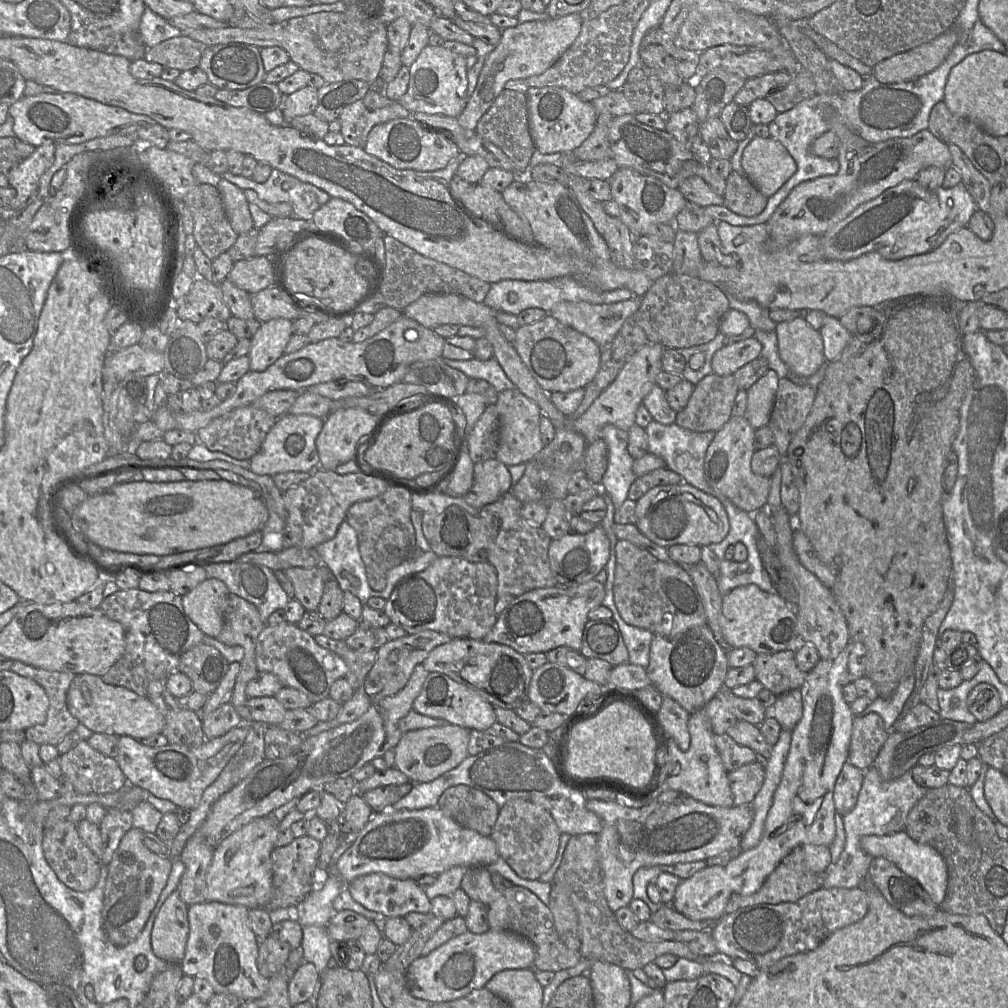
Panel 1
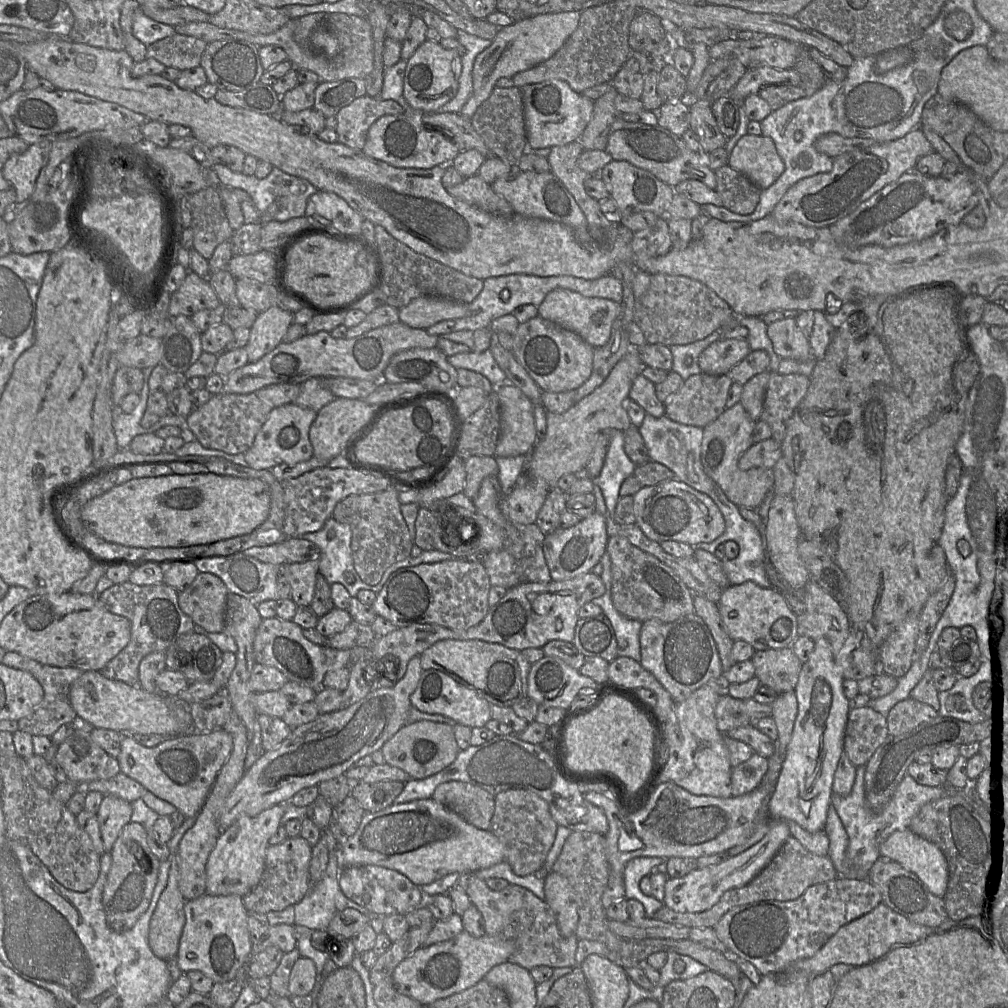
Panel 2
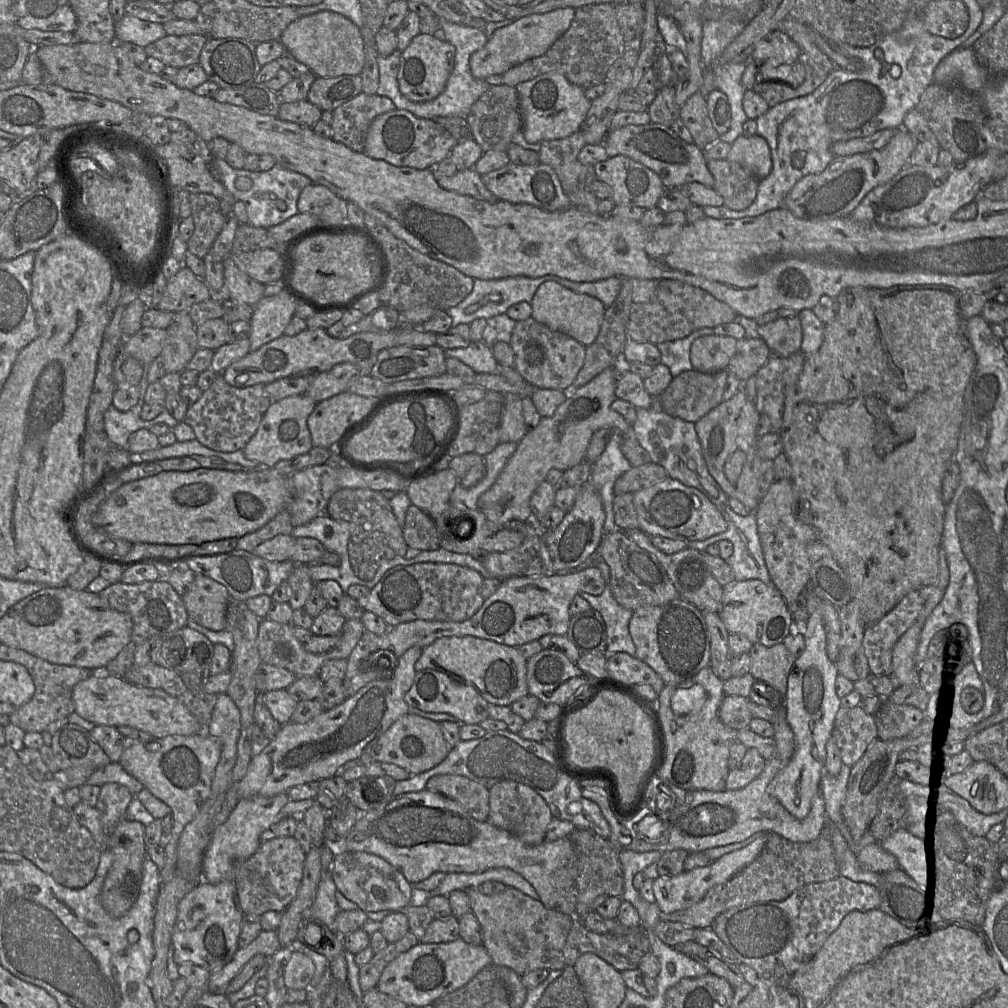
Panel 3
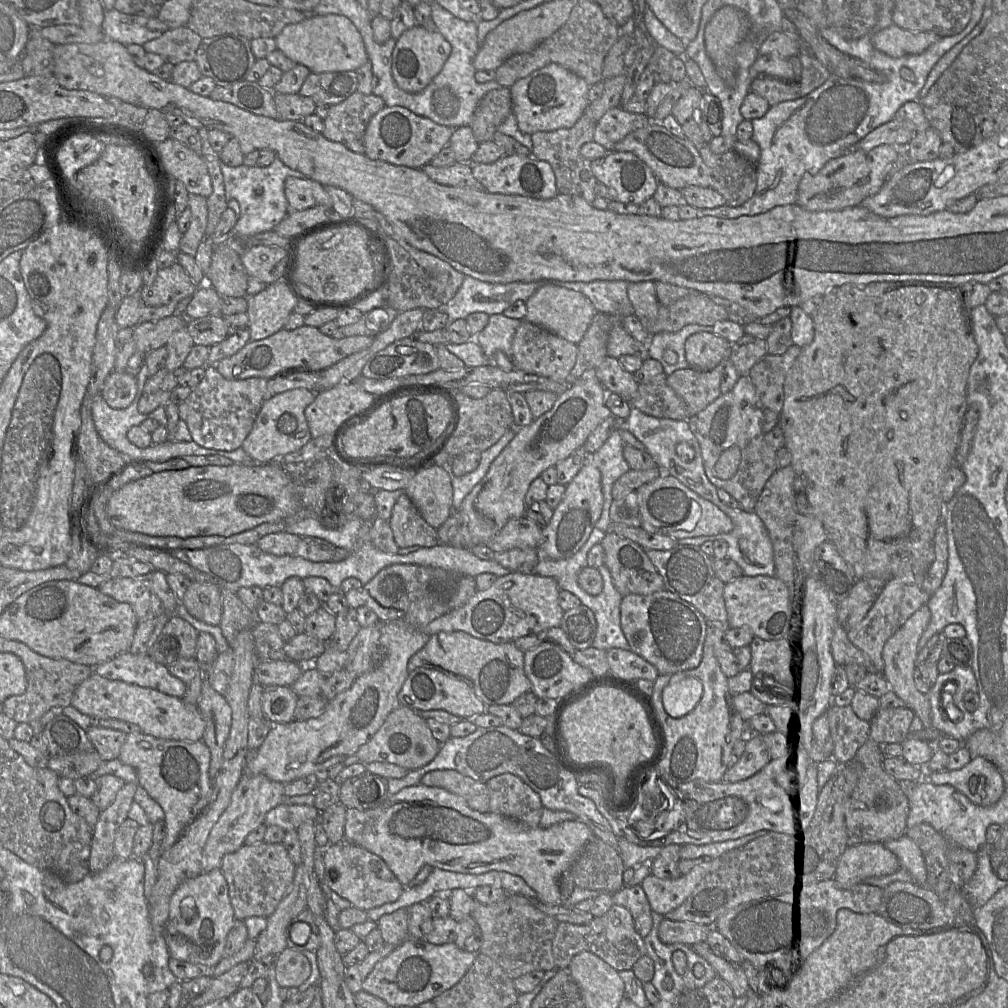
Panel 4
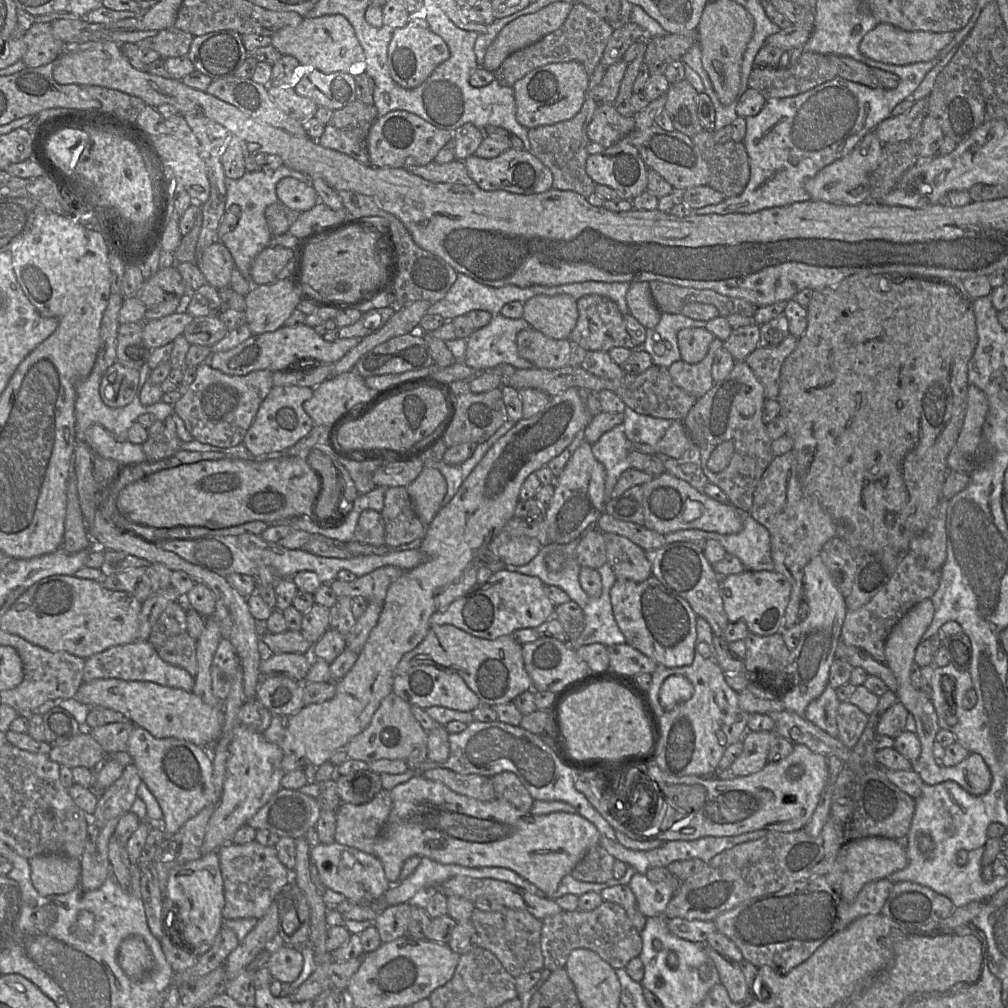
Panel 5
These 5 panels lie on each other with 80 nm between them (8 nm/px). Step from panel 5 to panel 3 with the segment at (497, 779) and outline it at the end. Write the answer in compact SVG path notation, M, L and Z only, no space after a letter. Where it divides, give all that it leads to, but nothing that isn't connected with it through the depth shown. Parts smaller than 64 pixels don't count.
M503 781L489 789L489 814L487 822L508 831L527 845L541 844L552 819L545 800L531 787L515 781Z

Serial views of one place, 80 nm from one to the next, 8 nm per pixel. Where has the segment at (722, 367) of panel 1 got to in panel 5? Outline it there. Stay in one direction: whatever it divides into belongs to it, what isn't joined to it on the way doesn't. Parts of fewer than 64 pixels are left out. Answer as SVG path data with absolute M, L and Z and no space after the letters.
M704 327L683 328L677 333L677 342L681 360L695 364L703 360L711 342L715 339L713 333Z

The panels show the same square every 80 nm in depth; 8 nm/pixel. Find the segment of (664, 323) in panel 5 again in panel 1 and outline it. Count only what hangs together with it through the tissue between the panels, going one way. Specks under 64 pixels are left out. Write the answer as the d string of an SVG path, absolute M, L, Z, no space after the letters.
M719 332L710 342L677 349L686 361L681 374L683 379L695 385L705 376L713 373L711 365L713 355L723 347L724 340L725 335Z

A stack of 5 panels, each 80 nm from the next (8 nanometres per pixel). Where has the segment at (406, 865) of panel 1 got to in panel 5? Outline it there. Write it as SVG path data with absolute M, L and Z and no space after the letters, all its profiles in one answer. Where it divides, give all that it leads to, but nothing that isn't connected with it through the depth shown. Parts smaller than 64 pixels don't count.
M416 774L407 782L391 791L392 807L388 820L374 844L374 856L382 863L385 875L392 885L399 882L405 861L413 856L426 857L441 864L456 864L464 867L503 867L510 869L534 884L554 899L555 892L564 876L570 874L586 853L600 844L600 834L589 820L579 813L563 811L545 815L522 812L511 803L493 799L482 802L458 794L441 782L426 779Z

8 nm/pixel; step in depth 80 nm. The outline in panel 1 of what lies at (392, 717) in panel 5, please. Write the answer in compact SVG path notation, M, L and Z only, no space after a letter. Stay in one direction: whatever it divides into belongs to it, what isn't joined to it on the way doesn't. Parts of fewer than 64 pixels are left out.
M453 724L408 731L394 747L395 767L412 783L430 782L458 766L469 755L469 738L469 729Z

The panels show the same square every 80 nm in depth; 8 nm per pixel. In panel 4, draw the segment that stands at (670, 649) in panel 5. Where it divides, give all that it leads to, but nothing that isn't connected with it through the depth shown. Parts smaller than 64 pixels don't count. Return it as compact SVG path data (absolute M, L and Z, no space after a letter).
M664 589L649 595L623 596L620 621L630 650L652 664L659 674L675 674L699 666L708 621L693 605L676 594Z

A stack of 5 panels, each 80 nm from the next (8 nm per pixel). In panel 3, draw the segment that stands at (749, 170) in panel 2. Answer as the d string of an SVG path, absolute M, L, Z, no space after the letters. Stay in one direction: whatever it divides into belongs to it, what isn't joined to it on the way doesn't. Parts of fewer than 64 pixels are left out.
M740 135L732 143L727 159L740 164L758 179L767 177L772 170L769 144L759 135Z

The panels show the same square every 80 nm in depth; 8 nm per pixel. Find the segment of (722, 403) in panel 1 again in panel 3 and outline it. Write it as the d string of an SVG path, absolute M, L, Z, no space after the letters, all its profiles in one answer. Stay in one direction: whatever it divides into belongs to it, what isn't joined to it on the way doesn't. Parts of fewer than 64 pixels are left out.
M694 369L673 377L660 395L662 411L670 416L696 423L723 399L728 370L702 373Z

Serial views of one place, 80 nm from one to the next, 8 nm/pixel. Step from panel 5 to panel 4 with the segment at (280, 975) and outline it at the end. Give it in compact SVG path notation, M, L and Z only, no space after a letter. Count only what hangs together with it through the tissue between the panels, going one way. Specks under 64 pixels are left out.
M287 947L274 961L276 980L281 987L299 987L311 974L311 964L301 952Z

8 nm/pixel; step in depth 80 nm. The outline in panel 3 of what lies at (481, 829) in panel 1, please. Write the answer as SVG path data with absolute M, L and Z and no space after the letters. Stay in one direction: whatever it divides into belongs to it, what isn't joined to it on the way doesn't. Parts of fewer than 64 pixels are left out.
M440 774L432 776L426 789L459 803L474 819L487 821L489 814L489 789L461 775Z

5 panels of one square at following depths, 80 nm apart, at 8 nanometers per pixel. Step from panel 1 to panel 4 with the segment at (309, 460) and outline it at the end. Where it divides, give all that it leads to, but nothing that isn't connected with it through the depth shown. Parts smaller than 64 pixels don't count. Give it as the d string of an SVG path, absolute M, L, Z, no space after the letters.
M295 388L274 394L262 405L253 427L242 444L244 451L261 463L277 462L282 456L303 447L312 437L305 417L305 408L313 402L315 391Z

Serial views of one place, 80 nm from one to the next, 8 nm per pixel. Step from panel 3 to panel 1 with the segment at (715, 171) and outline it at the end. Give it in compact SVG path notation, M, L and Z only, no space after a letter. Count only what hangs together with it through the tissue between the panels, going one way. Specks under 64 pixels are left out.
M731 171L725 182L724 204L732 212L752 217L765 209L767 197L755 187L745 174Z

